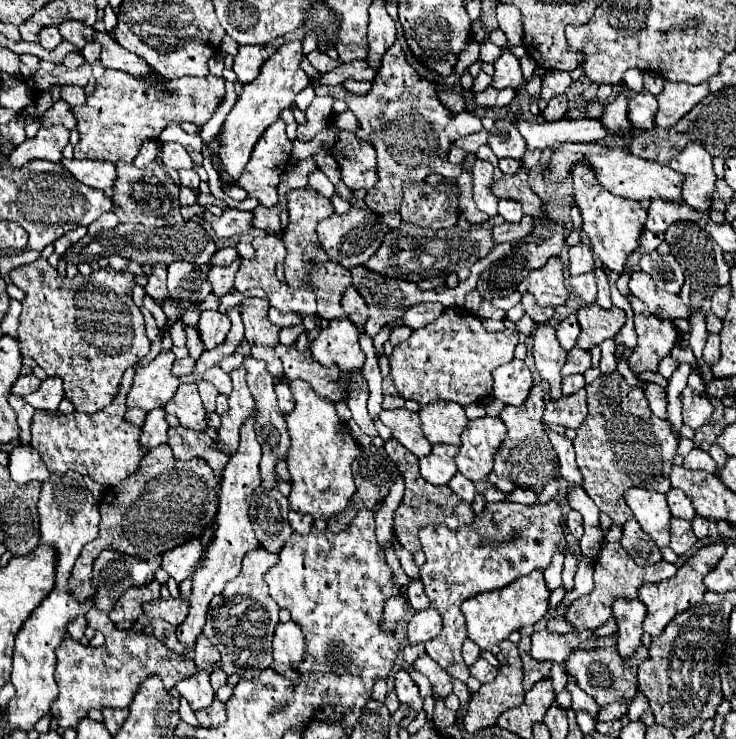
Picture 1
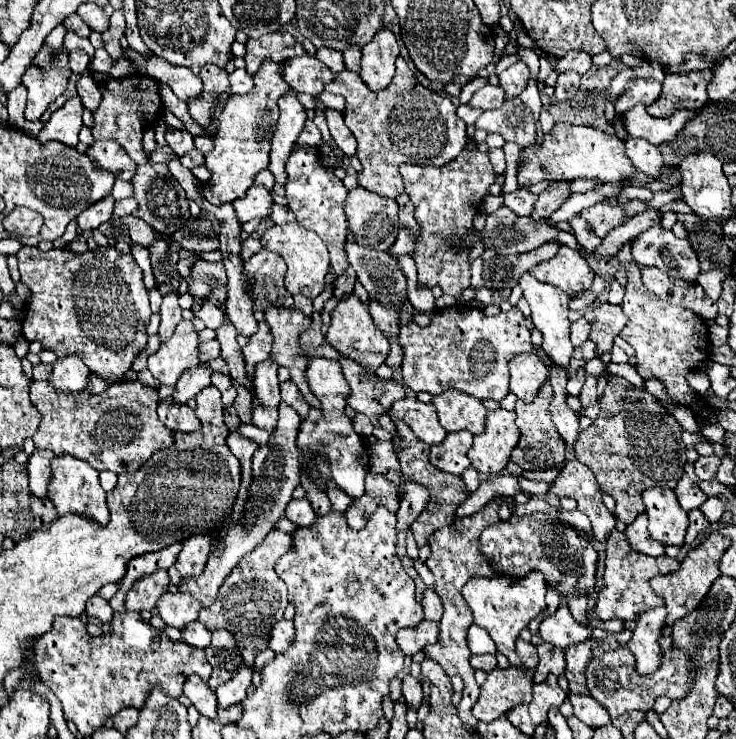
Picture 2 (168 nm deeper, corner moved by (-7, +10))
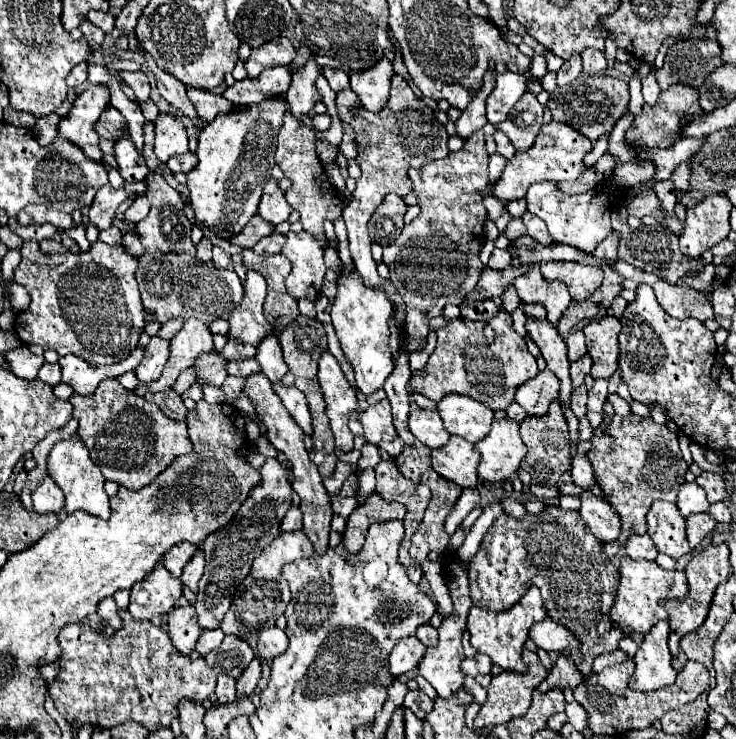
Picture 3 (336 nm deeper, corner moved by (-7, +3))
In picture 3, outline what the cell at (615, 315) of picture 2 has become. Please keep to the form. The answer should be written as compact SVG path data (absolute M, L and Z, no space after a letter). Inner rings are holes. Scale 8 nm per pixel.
M606 316L598 322L590 322L582 328L586 334L588 354L594 360L590 376L596 378L610 378L618 370L618 334L620 334L620 320L614 316Z

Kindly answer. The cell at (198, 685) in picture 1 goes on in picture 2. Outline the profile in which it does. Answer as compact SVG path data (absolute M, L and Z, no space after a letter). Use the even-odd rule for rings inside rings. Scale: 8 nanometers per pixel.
M190 675L184 683L184 695L192 701L192 705L200 711L200 715L216 717L216 695L208 687L206 681L202 681L198 675Z

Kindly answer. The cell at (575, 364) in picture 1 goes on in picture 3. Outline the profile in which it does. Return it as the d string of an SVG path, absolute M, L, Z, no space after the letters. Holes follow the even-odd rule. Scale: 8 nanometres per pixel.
M588 354L570 364L570 376L572 376L572 386L574 388L584 384L584 376L590 372L590 366L592 366L592 358Z

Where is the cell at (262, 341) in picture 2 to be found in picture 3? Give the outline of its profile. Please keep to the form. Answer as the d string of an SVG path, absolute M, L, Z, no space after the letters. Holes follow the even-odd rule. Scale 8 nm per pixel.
M248 270L246 282L244 282L244 298L242 302L232 310L230 314L230 334L228 338L240 340L244 344L258 346L260 340L272 332L272 326L268 326L262 304L266 298L266 280L254 270Z

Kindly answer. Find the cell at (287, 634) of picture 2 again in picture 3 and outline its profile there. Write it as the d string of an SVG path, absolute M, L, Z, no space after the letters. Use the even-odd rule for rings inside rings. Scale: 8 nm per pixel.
M272 626L272 628L264 628L258 632L258 654L266 660L272 660L276 656L280 656L286 648L288 648L288 636L284 634L284 630Z

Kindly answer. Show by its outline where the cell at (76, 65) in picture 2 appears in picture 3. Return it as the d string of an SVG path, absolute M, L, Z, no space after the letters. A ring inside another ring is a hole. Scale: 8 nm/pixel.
M84 62L84 64L78 64L76 68L72 68L72 72L70 72L68 78L66 78L66 84L68 84L70 88L80 86L80 84L86 82L86 76L88 76L88 64Z

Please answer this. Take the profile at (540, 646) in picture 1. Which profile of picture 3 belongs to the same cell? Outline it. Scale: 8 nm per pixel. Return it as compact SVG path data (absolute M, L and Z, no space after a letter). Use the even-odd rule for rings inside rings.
M546 618L538 622L534 628L530 628L528 638L542 650L546 652L562 652L566 648L578 648L580 642L572 632L568 632L564 626L556 624L554 620Z

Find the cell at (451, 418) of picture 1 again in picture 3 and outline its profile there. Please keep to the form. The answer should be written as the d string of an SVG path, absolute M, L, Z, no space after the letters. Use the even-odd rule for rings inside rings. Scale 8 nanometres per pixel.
M464 394L444 396L438 402L438 412L450 434L458 434L472 444L480 442L494 422L494 412L488 406Z

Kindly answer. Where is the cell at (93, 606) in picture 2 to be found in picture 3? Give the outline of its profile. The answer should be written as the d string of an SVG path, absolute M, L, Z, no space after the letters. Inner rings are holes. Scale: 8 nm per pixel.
M110 596L104 598L104 600L100 602L98 614L100 614L114 630L120 630L120 628L122 628L122 620L120 620L120 616L118 616L118 606L116 606L114 598L110 598Z

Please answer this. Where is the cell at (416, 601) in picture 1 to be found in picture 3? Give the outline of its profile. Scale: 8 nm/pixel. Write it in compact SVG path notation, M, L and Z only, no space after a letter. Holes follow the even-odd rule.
M422 624L416 632L416 638L424 644L424 646L436 646L438 644L438 632L436 628L432 628L430 624Z

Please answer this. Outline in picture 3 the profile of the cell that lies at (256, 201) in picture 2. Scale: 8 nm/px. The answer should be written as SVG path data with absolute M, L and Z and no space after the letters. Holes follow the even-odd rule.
M270 178L270 182L264 186L258 214L272 224L280 224L288 220L290 212L292 212L292 206L286 202L286 192L278 186L278 180Z

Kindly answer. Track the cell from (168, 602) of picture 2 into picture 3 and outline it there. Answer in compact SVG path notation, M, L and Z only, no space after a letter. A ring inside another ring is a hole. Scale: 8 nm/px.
M192 604L188 606L180 606L180 608L174 608L168 612L168 634L174 642L174 648L188 656L194 646L196 646L196 640L200 636L200 628L196 628L196 610Z

